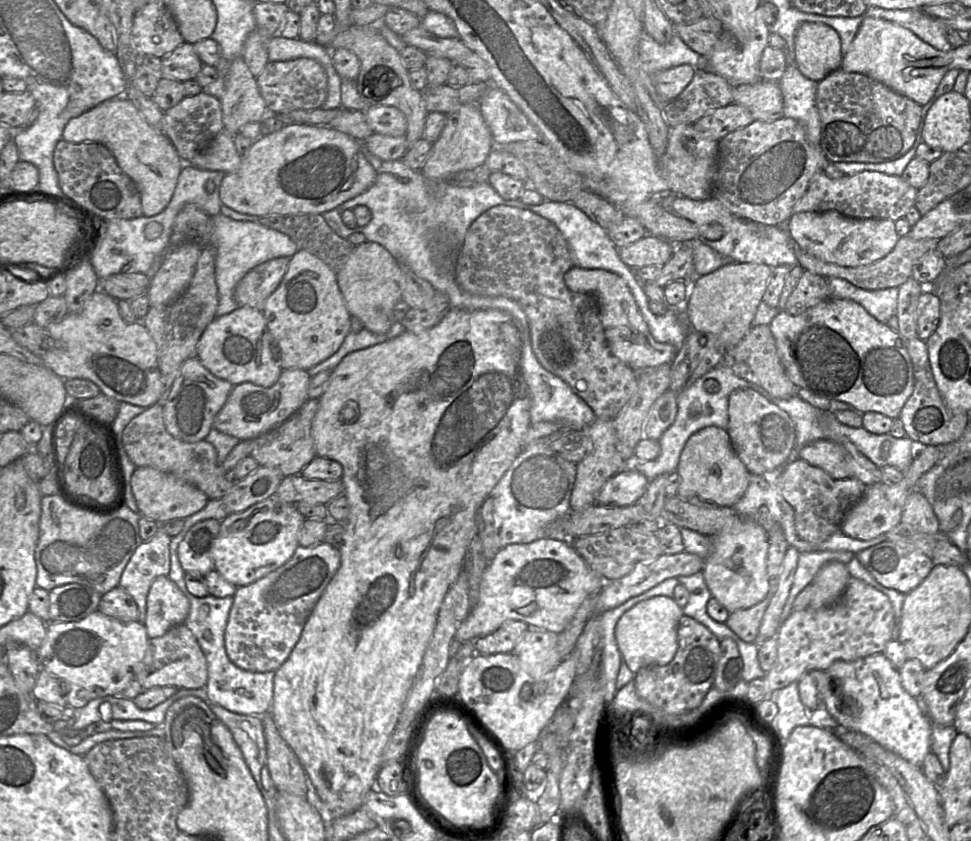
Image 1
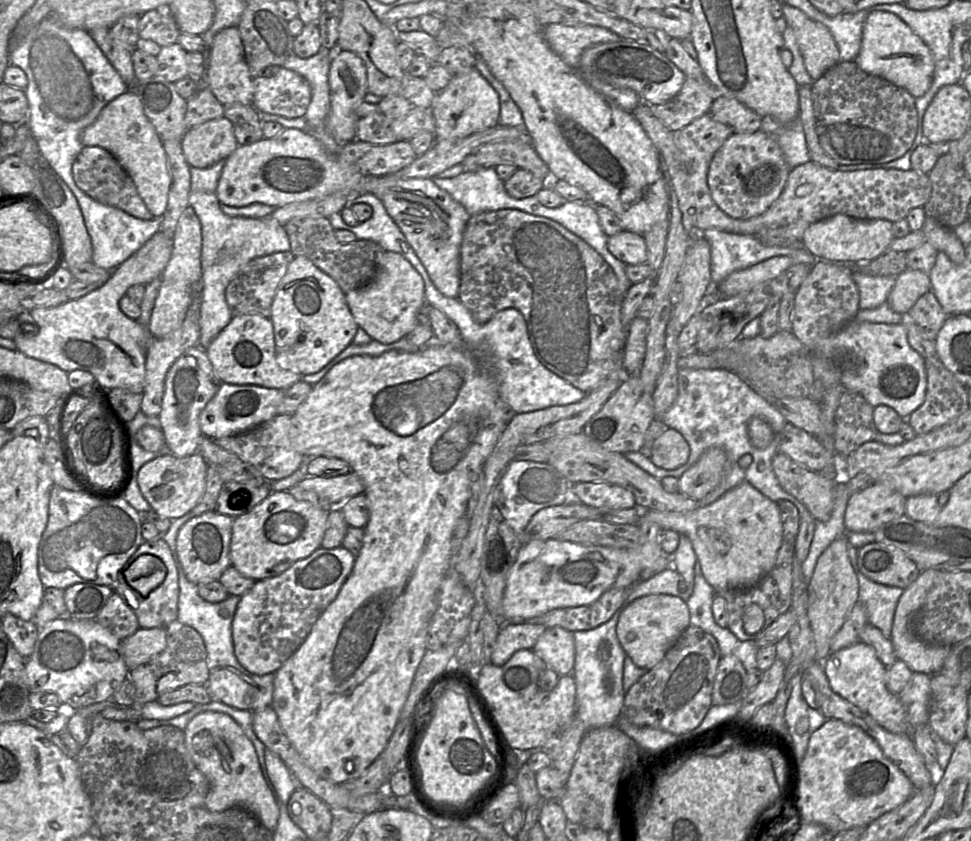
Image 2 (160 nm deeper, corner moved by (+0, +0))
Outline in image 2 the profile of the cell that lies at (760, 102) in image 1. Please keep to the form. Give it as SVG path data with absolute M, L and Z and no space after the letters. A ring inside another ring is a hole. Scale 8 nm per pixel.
M717 95L708 111L710 116L728 125L733 133L751 134L761 128L763 117L735 98Z

